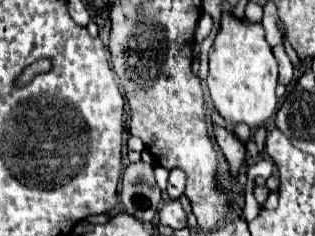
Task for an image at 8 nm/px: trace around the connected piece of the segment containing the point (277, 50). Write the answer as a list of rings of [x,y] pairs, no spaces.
[[[275,45],[273,47],[273,55],[275,55],[277,63],[279,63],[279,83],[281,85],[289,85],[289,81],[293,77],[293,65],[291,65],[291,59],[287,57],[283,45]]]

